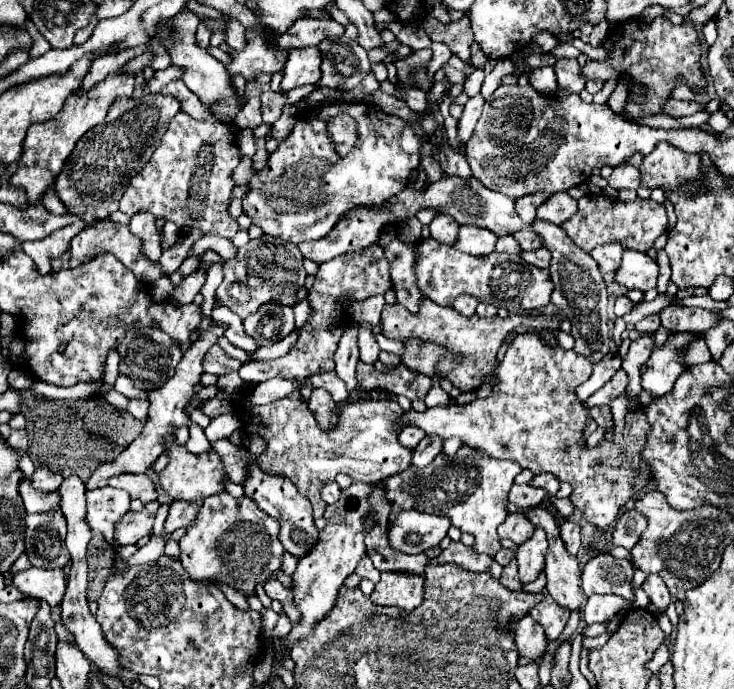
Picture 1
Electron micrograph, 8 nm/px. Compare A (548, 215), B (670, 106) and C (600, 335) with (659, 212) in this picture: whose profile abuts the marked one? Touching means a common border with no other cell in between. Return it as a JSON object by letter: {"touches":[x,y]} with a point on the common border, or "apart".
{"A":{"touches":[571,215]},"B":"apart","C":{"touches":[574,241]}}

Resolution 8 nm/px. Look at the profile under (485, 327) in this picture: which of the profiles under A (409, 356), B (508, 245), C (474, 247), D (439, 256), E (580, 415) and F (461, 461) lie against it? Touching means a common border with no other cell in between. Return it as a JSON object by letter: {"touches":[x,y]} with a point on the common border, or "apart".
{"A":{"touches":[436,343]},"B":"apart","C":"apart","D":{"touches":[436,302]},"E":{"touches":[542,338]},"F":"apart"}

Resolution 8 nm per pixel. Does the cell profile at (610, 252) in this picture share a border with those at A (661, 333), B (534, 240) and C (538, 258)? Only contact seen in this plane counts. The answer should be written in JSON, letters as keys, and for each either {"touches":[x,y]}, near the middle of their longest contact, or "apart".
{"A":"apart","B":"apart","C":"apart"}

